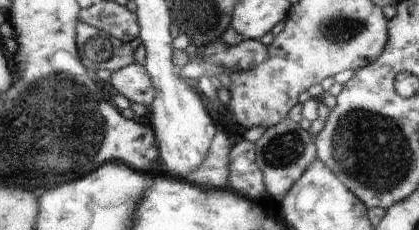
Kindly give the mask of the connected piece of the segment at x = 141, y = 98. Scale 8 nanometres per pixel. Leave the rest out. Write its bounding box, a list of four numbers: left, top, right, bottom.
[109,63,157,107]

